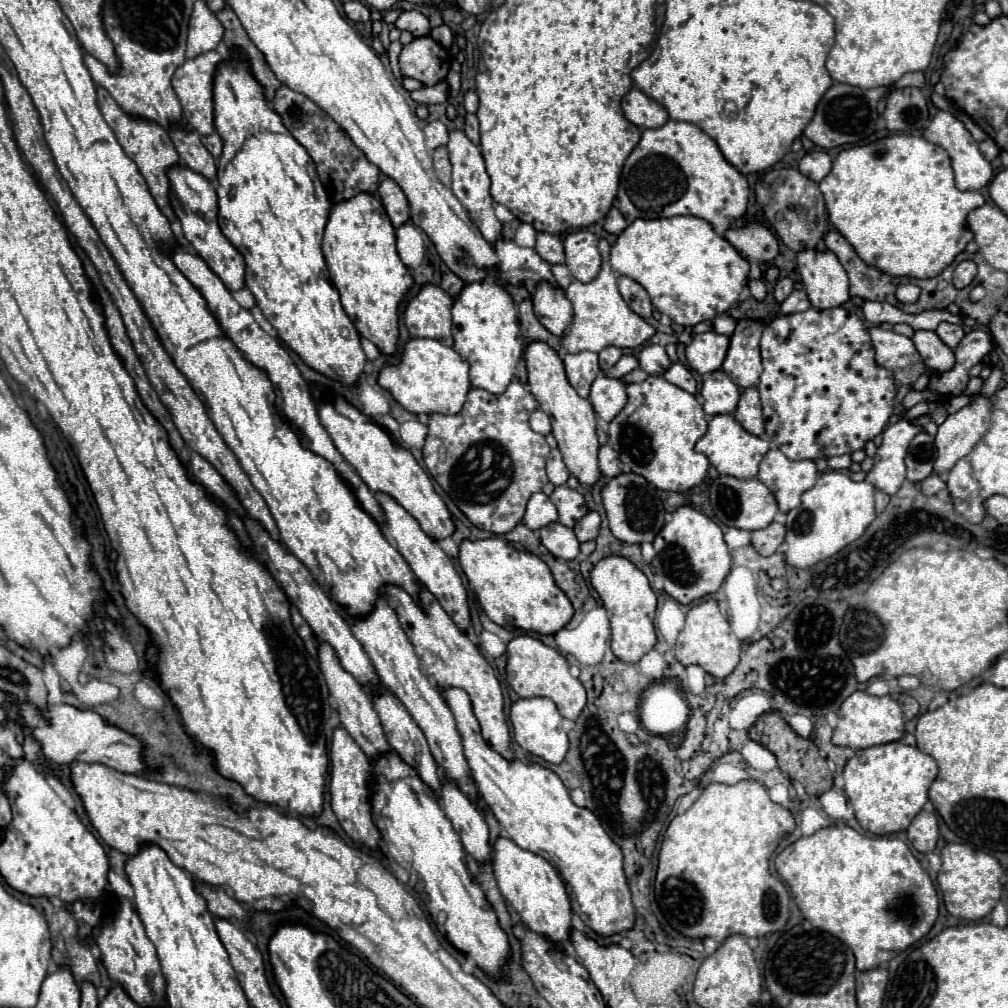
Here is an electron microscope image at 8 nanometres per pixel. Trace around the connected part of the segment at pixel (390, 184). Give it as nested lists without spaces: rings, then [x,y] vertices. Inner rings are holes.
[[[385,179],[383,185],[379,185],[379,197],[383,201],[383,207],[393,223],[393,227],[401,227],[409,221],[409,203],[401,187],[393,179]]]

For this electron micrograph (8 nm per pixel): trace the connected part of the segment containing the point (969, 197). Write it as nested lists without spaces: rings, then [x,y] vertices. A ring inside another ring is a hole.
[[[889,135],[875,143],[843,149],[835,157],[831,173],[819,183],[819,189],[825,197],[829,221],[865,263],[887,275],[919,279],[939,275],[953,263],[955,255],[973,239],[973,233],[967,229],[969,211],[985,203],[981,193],[959,191],[955,187],[951,161],[945,149],[915,135]]]

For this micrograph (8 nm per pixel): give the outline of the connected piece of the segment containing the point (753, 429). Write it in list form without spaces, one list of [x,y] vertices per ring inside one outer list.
[[[749,387],[741,391],[737,409],[735,409],[735,419],[741,423],[741,427],[753,435],[763,435],[765,433],[765,423],[761,415],[761,403],[759,403],[759,391],[757,387]]]

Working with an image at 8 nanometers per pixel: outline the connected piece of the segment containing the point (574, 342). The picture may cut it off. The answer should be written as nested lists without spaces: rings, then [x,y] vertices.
[[[607,263],[591,283],[573,281],[565,289],[565,295],[573,305],[571,327],[561,337],[561,345],[567,349],[567,353],[579,353],[579,351],[599,353],[603,347],[609,347],[609,345],[615,345],[621,349],[639,347],[655,333],[655,329],[645,319],[641,319],[639,315],[633,315],[633,311],[625,307],[625,301],[617,289],[617,275],[611,271]]]

